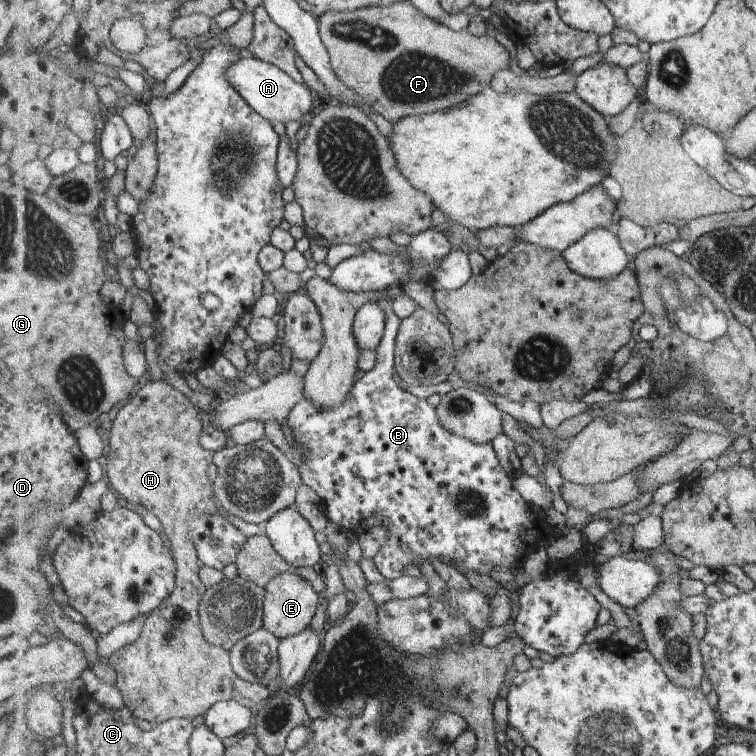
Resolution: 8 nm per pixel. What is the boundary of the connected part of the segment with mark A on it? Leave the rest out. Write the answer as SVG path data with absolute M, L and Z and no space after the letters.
M254 56L240 58L228 69L228 77L245 101L273 125L281 122L285 125L293 121L303 123L311 118L311 112L315 108L316 94L309 89L307 84L297 82L275 64Z

